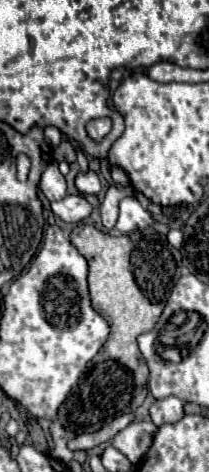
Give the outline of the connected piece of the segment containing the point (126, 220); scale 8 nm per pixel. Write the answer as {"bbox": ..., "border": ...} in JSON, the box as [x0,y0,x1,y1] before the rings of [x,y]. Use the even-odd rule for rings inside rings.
{"bbox":[117,197,155,233],"border":[[[125,197],[119,203],[119,219],[117,219],[117,231],[121,233],[131,233],[137,229],[147,229],[149,225],[153,225],[155,219],[151,217],[151,213],[147,209],[143,209],[143,205],[133,199],[133,197]]]}

